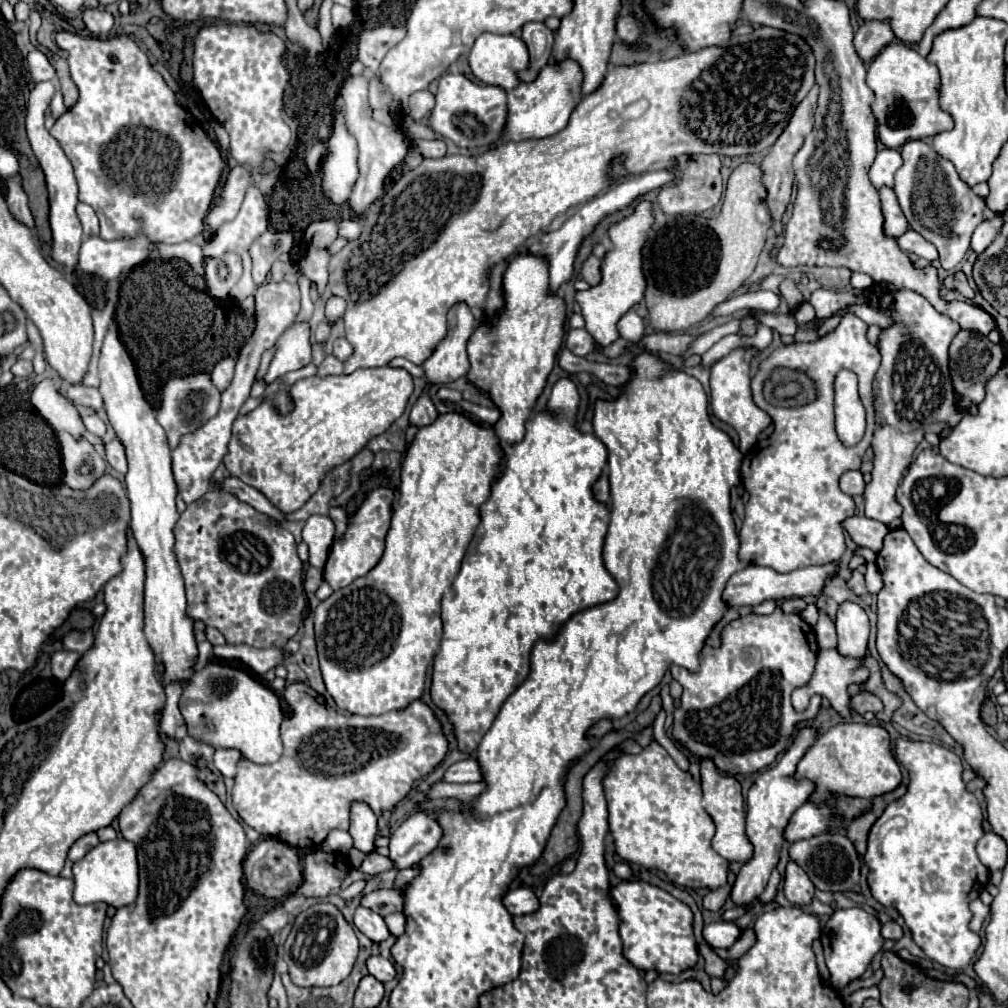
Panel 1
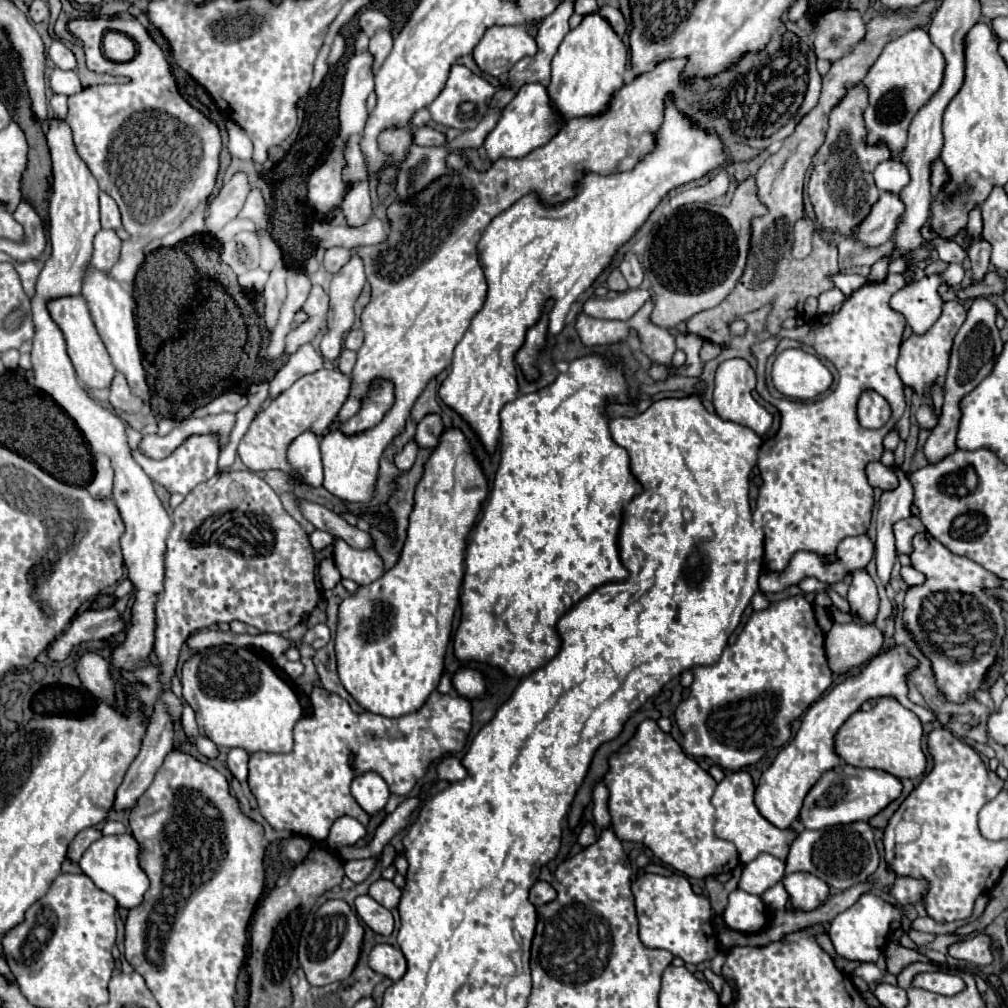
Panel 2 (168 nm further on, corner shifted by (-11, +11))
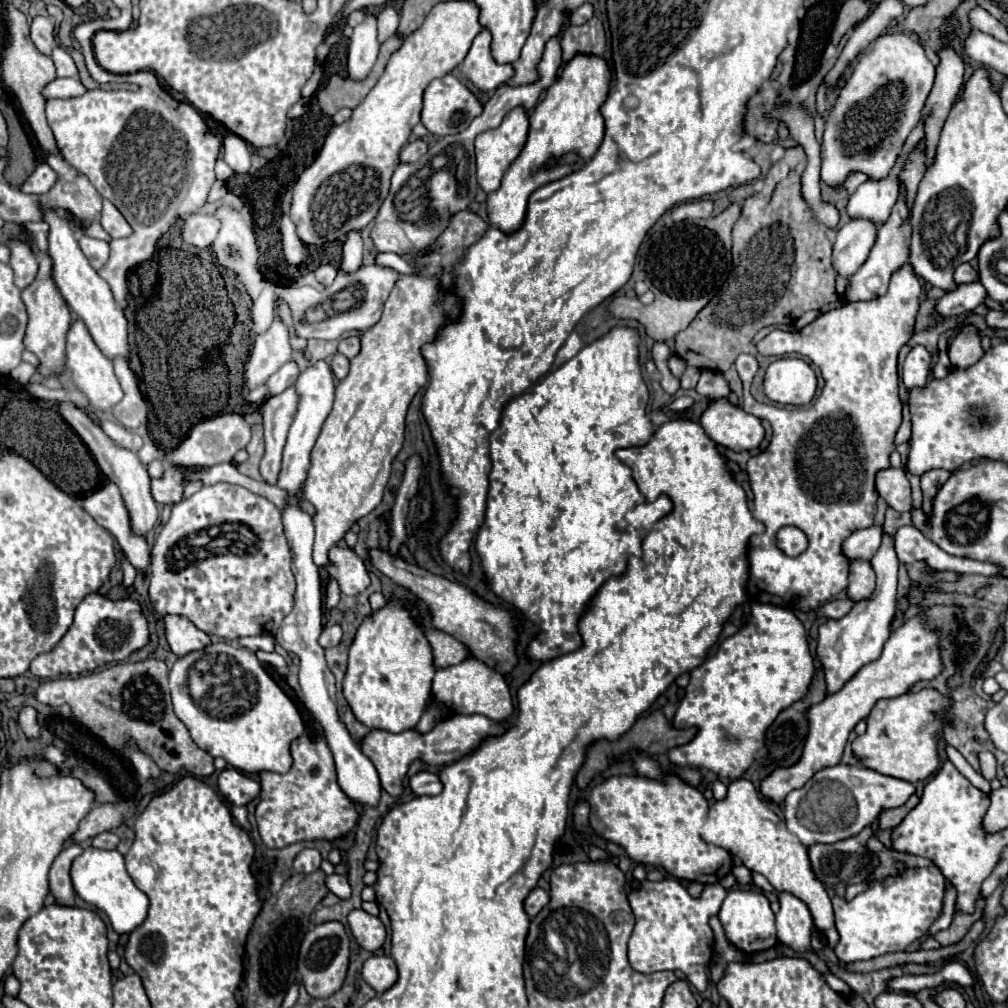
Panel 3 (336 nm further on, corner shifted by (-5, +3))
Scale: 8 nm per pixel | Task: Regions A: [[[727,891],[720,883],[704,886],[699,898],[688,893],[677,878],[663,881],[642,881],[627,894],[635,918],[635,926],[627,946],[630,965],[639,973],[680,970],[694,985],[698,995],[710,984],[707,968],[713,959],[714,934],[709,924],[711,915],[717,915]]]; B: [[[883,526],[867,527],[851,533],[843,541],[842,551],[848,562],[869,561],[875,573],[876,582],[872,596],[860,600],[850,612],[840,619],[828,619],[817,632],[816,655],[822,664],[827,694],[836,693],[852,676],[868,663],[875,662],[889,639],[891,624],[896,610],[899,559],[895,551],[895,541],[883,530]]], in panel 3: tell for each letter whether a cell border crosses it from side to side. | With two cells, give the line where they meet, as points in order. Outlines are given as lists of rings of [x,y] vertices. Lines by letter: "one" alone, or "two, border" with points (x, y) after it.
A: one
B: two, border (883, 530), (877, 551), (869, 559), (869, 562)

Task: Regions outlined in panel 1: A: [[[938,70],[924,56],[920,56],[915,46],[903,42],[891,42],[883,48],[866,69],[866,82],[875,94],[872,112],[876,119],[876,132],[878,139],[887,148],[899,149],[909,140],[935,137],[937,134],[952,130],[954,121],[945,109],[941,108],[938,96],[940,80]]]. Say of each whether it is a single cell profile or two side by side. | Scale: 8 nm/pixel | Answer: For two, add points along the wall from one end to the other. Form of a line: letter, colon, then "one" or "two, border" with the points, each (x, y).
A: one

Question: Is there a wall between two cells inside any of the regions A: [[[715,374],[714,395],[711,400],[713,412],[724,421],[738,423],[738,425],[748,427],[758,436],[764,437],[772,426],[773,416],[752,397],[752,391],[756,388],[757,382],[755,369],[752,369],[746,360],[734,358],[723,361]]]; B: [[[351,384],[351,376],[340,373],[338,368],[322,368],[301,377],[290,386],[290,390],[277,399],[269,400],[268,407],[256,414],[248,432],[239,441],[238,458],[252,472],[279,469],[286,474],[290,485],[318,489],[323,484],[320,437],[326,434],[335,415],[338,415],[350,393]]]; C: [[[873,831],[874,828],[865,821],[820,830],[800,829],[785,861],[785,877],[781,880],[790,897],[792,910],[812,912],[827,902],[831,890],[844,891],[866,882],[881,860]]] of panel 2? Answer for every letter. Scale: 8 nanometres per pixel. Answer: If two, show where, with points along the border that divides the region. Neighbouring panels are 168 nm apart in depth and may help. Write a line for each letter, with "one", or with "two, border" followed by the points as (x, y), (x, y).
A: one
B: two, border (319, 437), (310, 427), (306, 427), (286, 447), (285, 458), (290, 469), (286, 474)
C: two, border (785, 874), (795, 871), (811, 873), (820, 878), (831, 889)

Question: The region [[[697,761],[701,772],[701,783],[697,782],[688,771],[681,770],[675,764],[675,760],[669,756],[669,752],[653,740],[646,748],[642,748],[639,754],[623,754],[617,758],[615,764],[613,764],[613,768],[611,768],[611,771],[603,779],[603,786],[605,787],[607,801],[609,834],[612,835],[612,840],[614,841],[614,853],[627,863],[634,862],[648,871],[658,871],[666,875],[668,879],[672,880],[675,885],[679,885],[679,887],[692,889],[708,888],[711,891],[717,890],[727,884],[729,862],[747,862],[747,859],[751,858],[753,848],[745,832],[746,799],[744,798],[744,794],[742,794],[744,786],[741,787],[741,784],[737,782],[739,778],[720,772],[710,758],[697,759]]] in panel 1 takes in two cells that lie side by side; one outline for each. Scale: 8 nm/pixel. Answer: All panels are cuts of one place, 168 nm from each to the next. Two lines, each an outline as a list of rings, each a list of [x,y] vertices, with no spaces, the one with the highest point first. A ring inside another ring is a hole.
[[[655,740],[646,748],[642,748],[639,754],[623,754],[617,758],[615,764],[613,764],[613,768],[611,768],[611,771],[603,779],[608,809],[609,834],[612,835],[612,840],[614,841],[614,853],[627,863],[634,862],[648,871],[658,871],[666,875],[668,879],[672,880],[675,885],[679,885],[679,887],[692,889],[708,888],[710,891],[717,890],[727,884],[729,861],[713,850],[712,840],[715,837],[716,827],[711,816],[703,808],[701,784],[688,771],[681,770],[675,763],[675,760],[669,756],[669,752],[663,746],[657,744]]]
[[[710,758],[697,759],[701,772],[702,803],[703,808],[711,818],[716,827],[712,847],[717,854],[726,858],[729,862],[747,862],[751,858],[753,848],[748,841],[746,829],[746,799],[742,791],[744,786],[737,782],[739,778],[723,774]]]

